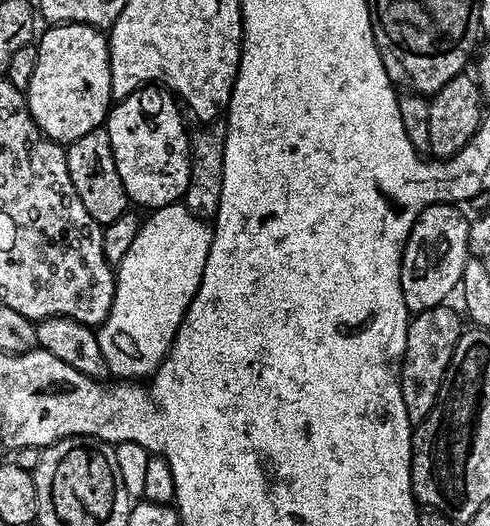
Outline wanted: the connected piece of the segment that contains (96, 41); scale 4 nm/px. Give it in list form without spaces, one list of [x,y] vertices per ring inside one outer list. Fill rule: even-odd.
[[[55,24],[37,37],[38,53],[32,82],[24,89],[26,105],[36,126],[50,140],[68,146],[76,138],[84,138],[92,130],[103,127],[112,107],[112,74],[110,73],[110,41],[107,33],[90,24]]]

